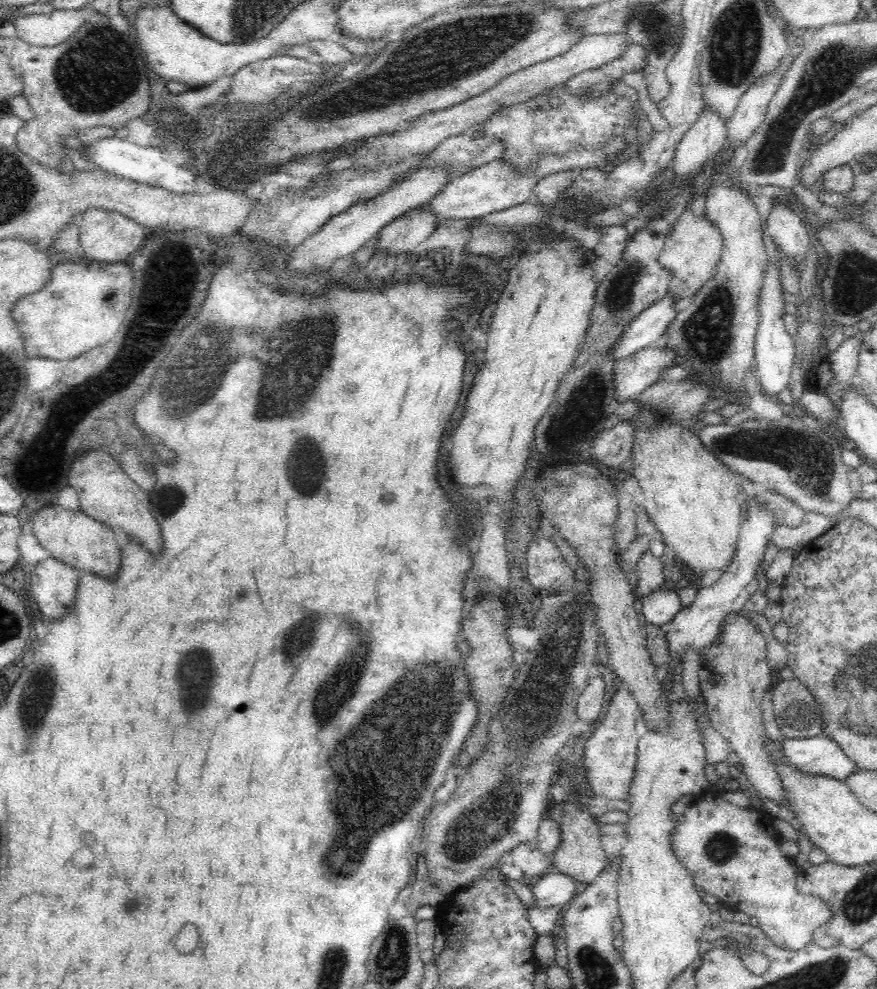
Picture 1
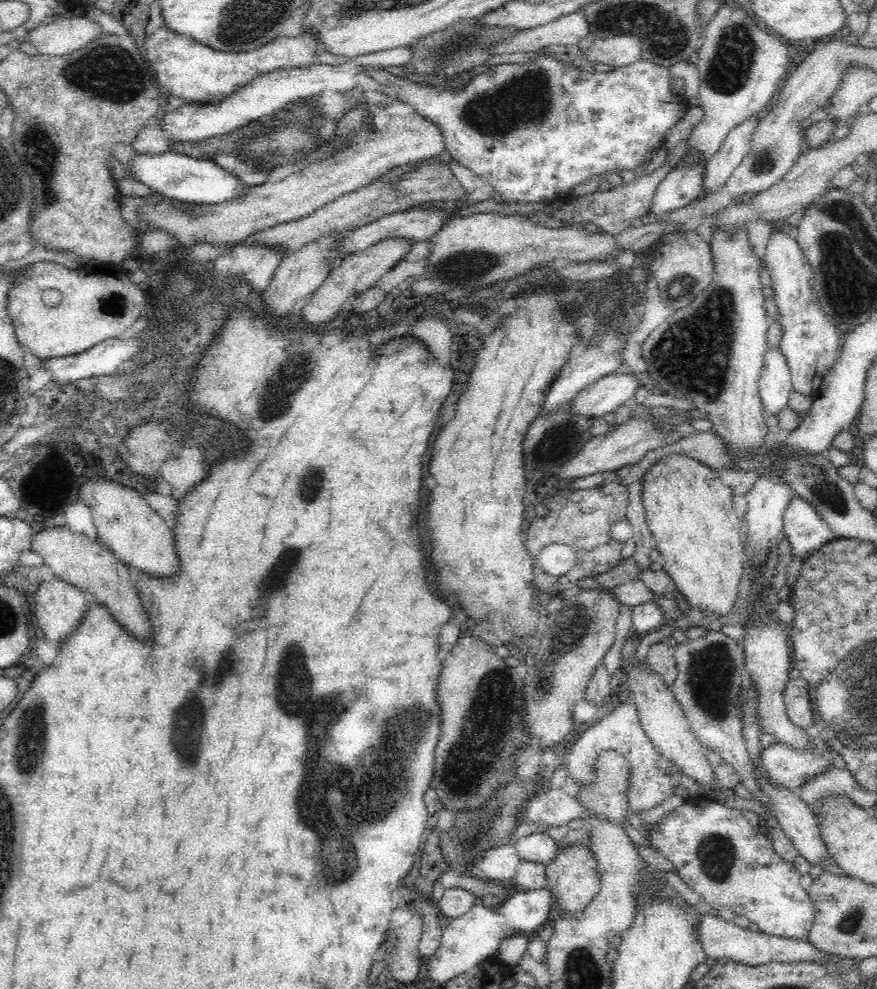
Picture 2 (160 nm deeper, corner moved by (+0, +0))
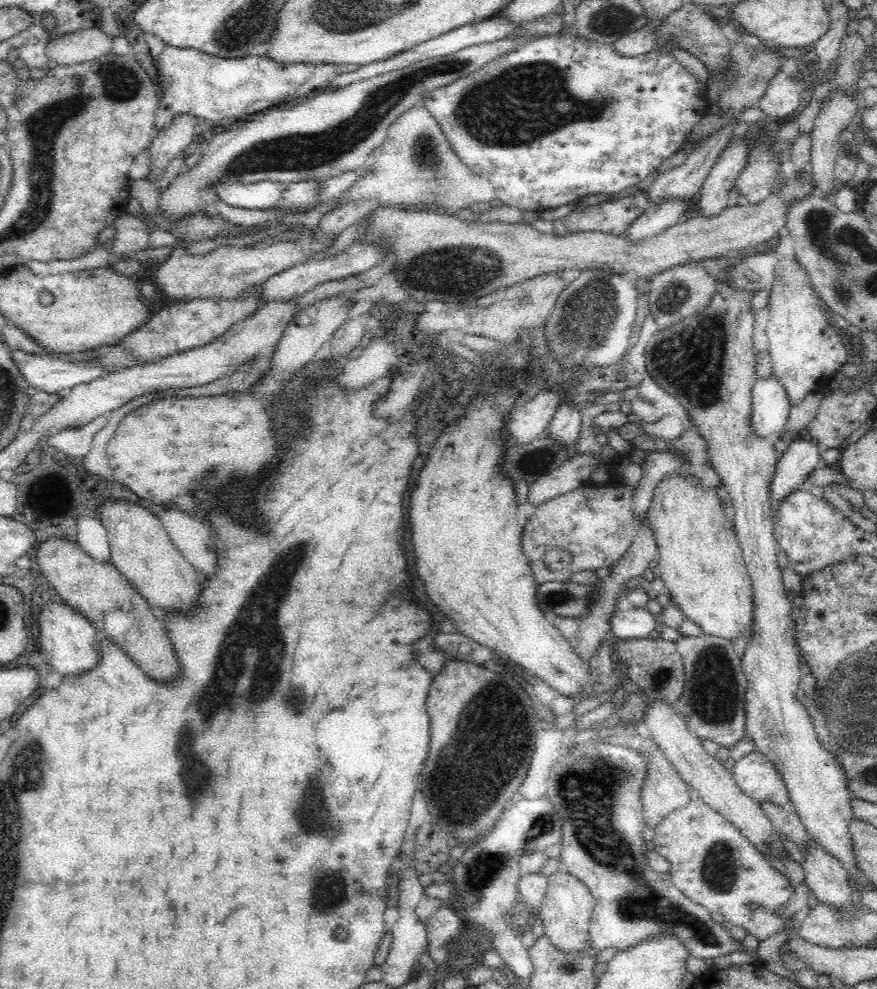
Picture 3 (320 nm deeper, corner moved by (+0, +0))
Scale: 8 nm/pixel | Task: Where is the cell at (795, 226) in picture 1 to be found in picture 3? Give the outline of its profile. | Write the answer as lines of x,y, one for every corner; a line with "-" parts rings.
794,255
792,259
781,258
773,272
774,282
769,295
770,318
766,328
773,378
780,382
786,391
790,406
800,404
804,397
818,388
819,381
836,374
839,366
850,361
844,333
840,332
828,318
828,311
810,282
808,273
798,264

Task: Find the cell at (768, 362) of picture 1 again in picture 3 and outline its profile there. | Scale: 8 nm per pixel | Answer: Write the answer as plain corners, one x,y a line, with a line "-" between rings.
773,376
756,381
752,390
750,429
758,437
774,439
784,430
790,407
786,391

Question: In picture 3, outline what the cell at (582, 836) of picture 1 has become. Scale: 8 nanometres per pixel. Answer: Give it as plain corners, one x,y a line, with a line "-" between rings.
560,869
549,876
548,890
543,898
536,917
543,925
543,936
562,953
577,953
588,951
592,913
594,910
594,897
588,891
588,887
580,882
580,879

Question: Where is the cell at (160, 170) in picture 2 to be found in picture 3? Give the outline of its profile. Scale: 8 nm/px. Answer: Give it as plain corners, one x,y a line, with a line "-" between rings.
271,178
250,183
218,183
215,186
215,191
222,202
230,204
230,206
255,209
261,215
276,208
281,201
284,189
282,182

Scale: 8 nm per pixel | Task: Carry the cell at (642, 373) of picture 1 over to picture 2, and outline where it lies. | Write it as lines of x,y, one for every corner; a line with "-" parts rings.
619,370
580,391
570,404
570,415
602,417
632,399
638,388
638,382
632,374

